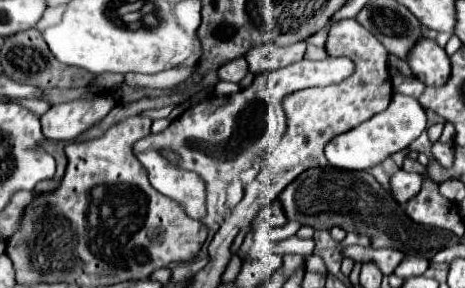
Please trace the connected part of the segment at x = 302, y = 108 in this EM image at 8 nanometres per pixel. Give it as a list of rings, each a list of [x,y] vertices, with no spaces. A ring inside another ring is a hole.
[[[345,19],[337,23],[327,37],[325,49],[329,55],[347,55],[355,61],[357,69],[355,73],[339,83],[339,85],[329,85],[329,87],[311,87],[311,89],[299,89],[295,93],[285,95],[283,99],[283,109],[289,119],[287,135],[283,141],[271,151],[273,161],[263,161],[261,173],[255,177],[253,185],[247,185],[247,197],[255,205],[263,205],[273,201],[299,173],[311,167],[325,167],[325,155],[323,147],[331,137],[345,133],[359,123],[371,119],[373,115],[385,111],[391,103],[393,95],[393,85],[391,85],[391,75],[387,69],[387,49],[377,41],[375,35],[371,35],[363,25],[359,25],[357,19]]]

